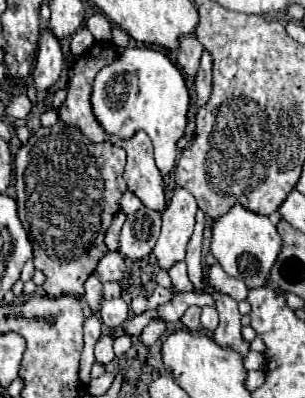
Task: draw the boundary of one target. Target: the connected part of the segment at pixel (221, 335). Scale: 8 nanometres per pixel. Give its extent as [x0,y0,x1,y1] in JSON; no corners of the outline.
[213,293,249,357]

